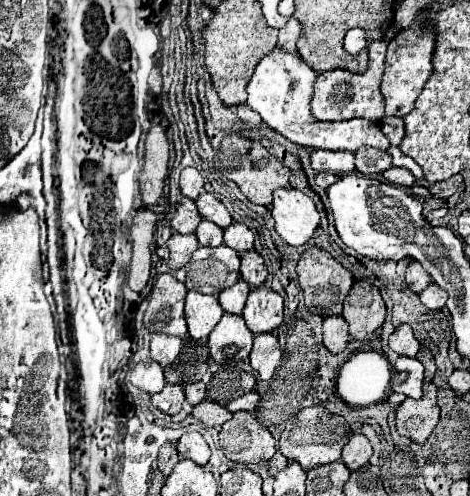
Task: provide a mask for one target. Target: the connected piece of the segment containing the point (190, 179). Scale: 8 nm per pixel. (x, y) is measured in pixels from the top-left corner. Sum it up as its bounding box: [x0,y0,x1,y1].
[179,168,203,200]

